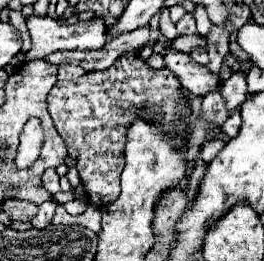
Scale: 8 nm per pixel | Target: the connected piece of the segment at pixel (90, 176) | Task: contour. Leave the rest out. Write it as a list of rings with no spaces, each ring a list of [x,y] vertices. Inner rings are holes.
[[[124,53],[118,61],[104,69],[104,71],[90,71],[74,81],[58,81],[48,95],[48,111],[54,119],[56,131],[64,139],[68,147],[80,149],[80,157],[76,169],[80,173],[82,185],[86,187],[88,203],[94,207],[110,205],[116,201],[120,193],[120,173],[124,169],[124,145],[126,145],[126,131],[136,121],[136,117],[150,119],[154,123],[162,123],[162,129],[172,129],[172,133],[180,135],[188,133],[190,127],[190,97],[182,91],[180,81],[170,69],[152,69],[138,53]]]

